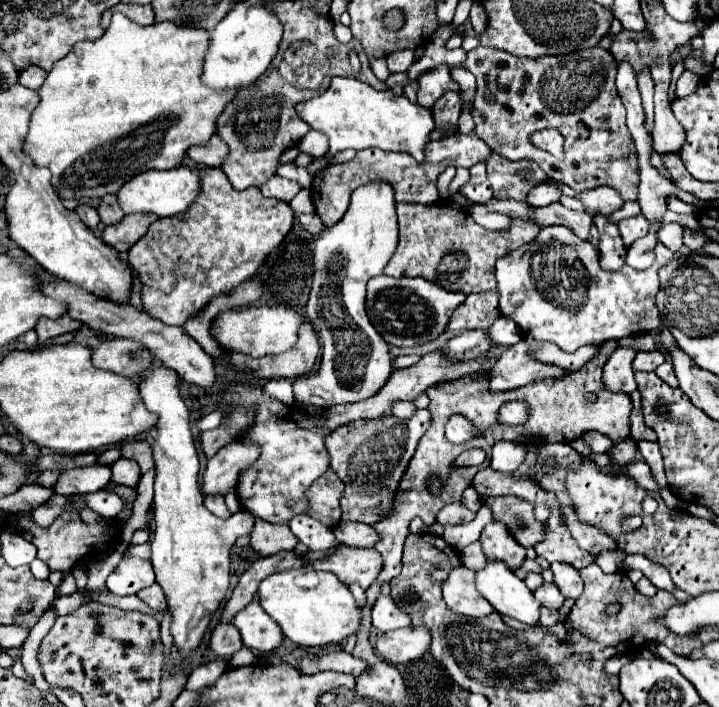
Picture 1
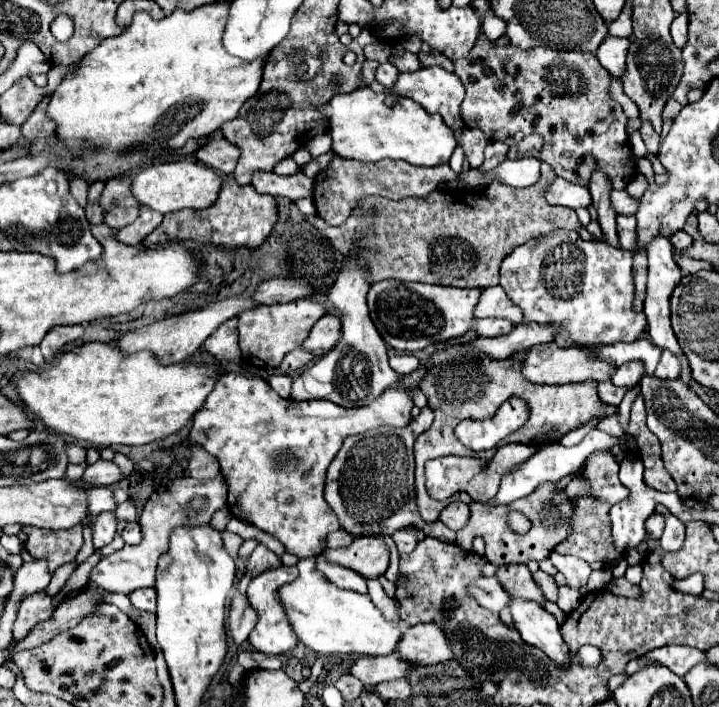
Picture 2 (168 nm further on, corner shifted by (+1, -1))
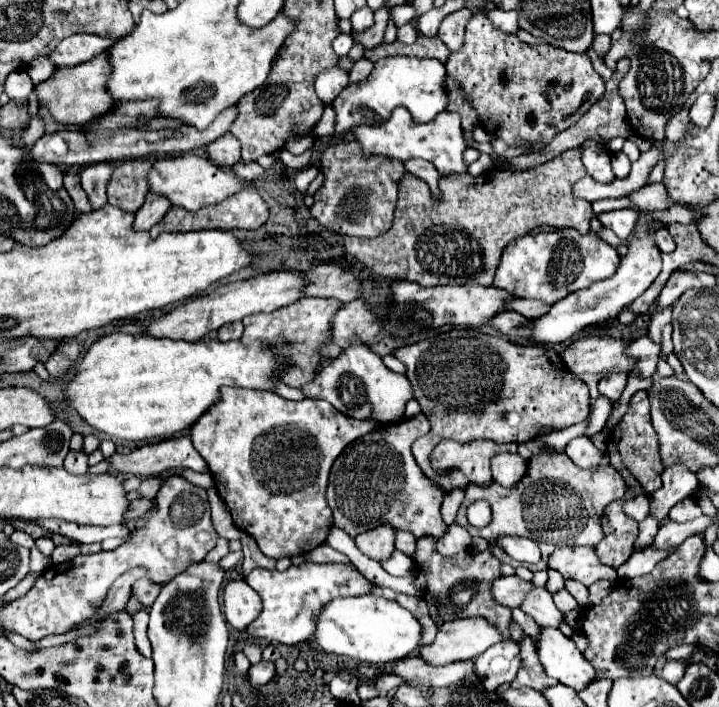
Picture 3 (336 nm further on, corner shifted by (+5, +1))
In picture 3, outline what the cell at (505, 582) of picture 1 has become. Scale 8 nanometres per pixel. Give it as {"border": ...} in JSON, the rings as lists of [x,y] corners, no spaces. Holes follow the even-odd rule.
{"border":[[[542,629],[536,647],[546,673],[558,683],[572,687],[574,691],[582,691],[594,681],[596,669],[576,649],[574,641],[558,629]]]}

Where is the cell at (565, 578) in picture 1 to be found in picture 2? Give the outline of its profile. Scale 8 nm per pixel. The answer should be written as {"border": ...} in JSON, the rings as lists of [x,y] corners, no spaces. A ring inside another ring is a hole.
{"border":[[[552,553],[550,561],[566,577],[566,585],[572,587],[572,589],[584,587],[586,581],[588,581],[588,575],[592,573],[592,569],[590,569],[590,565],[586,561],[582,561],[578,557],[572,557],[572,555]]]}

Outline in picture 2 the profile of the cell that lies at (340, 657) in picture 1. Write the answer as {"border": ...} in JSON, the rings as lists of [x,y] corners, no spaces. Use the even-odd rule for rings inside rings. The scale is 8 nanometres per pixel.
{"border":[[[386,655],[386,657],[358,657],[350,663],[350,671],[358,677],[366,689],[374,689],[382,681],[406,677],[408,661],[400,655]]]}

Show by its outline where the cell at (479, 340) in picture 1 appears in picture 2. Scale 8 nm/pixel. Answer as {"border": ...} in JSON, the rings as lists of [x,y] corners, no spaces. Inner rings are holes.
{"border":[[[478,319],[474,329],[478,337],[500,337],[512,331],[512,323],[506,323],[506,319]]]}

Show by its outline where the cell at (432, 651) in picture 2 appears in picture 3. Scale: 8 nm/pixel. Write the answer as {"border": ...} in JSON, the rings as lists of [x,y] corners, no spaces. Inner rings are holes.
{"border":[[[484,617],[454,619],[442,625],[432,645],[420,647],[420,657],[432,665],[476,659],[502,639],[502,633]]]}

